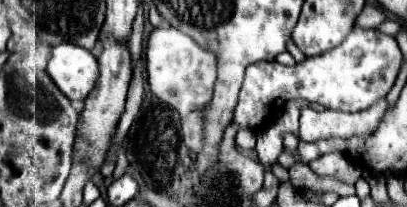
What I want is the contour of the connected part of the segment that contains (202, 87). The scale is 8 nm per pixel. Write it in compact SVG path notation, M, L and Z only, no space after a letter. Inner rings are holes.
M160 27L150 33L144 55L150 91L160 101L172 105L180 117L186 117L190 111L210 103L216 83L216 57L210 51L198 47L196 41L174 27Z

